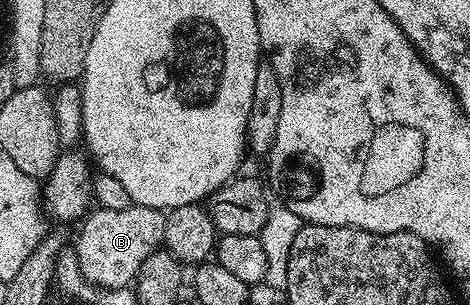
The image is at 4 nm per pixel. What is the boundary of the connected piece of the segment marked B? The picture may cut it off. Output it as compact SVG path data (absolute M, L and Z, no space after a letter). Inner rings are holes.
M133 204L125 210L98 207L84 217L77 236L75 255L85 269L85 275L106 289L128 288L139 274L147 254L162 247L165 239L166 213L160 208L144 208ZM85 224L85 225L84 225Z

